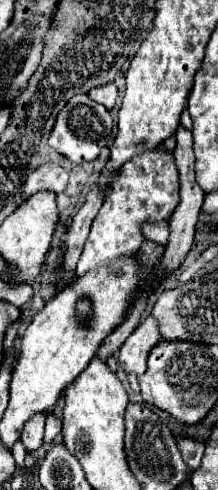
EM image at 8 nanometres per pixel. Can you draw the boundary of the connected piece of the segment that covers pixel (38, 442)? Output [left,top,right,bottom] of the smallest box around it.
[21,413,47,451]

